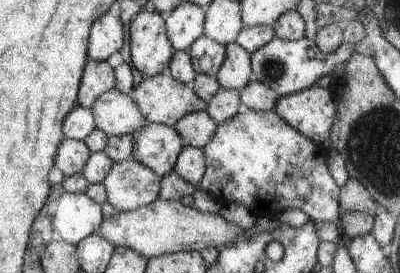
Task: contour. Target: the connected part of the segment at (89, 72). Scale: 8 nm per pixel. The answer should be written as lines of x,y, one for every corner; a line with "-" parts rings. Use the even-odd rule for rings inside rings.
89,61
84,67
76,105
91,109
101,93
115,88
115,73
107,61

